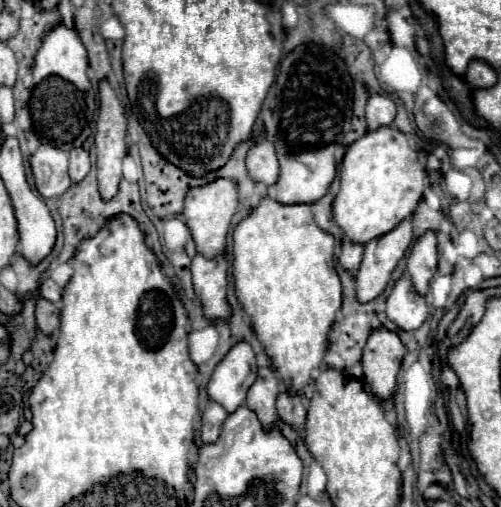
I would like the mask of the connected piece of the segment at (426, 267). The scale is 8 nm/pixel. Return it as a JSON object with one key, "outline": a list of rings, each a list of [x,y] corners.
{"outline":[[[427,230],[411,246],[411,254],[407,258],[407,274],[413,280],[413,286],[417,288],[419,294],[427,292],[435,268],[437,268],[437,234],[435,230]]]}

